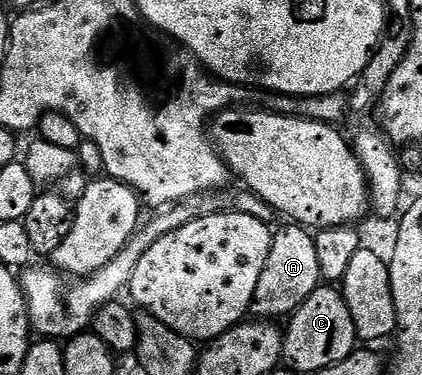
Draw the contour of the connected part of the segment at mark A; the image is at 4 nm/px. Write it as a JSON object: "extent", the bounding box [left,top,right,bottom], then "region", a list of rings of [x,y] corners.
{"extent":[250,225,323,320],"region":[[[286,225],[272,233],[269,260],[265,260],[261,280],[257,280],[257,292],[253,292],[250,313],[259,320],[286,319],[294,314],[298,306],[305,304],[305,300],[309,300],[323,282],[317,261],[315,234],[305,226]]]}

